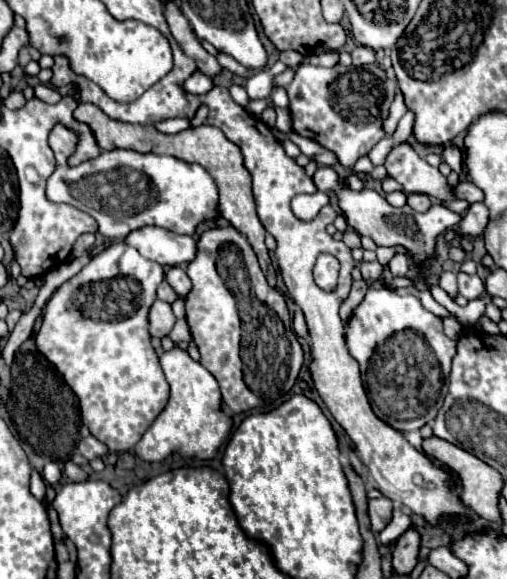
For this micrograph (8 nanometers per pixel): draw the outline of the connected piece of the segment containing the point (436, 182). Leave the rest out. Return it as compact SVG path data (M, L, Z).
M407 143L395 145L387 159L385 169L389 177L403 185L405 193L425 193L433 195L439 201L451 201L453 191L447 187L447 179L439 173L439 169L431 167L417 151Z

